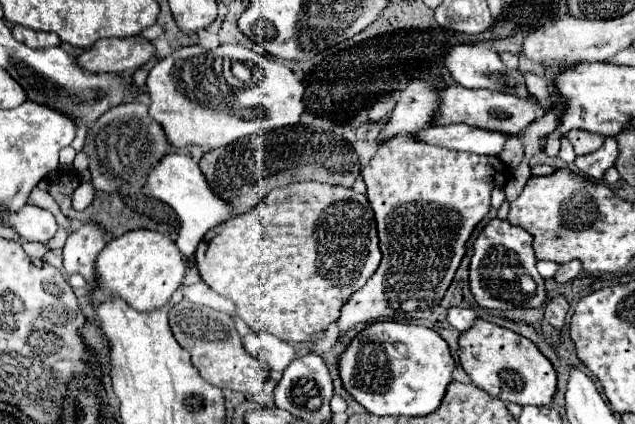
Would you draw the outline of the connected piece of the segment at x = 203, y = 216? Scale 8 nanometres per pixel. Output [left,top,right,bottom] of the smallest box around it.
[147,153,233,255]

